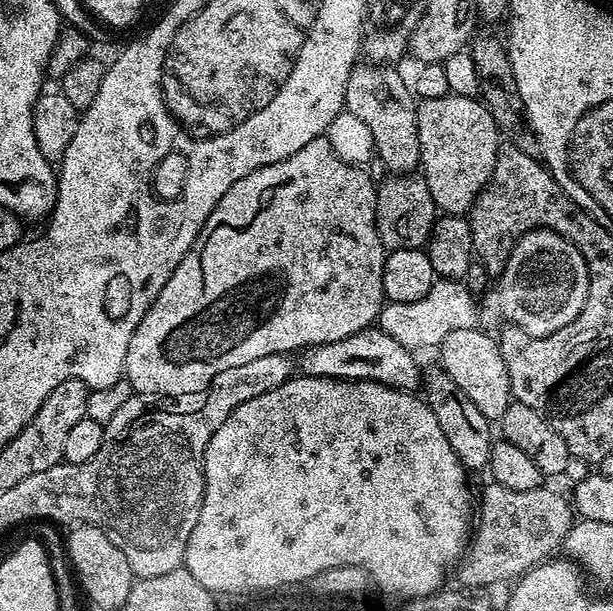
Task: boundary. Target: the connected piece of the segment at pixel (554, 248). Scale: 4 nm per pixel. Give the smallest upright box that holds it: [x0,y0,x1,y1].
[482,229,588,337]

